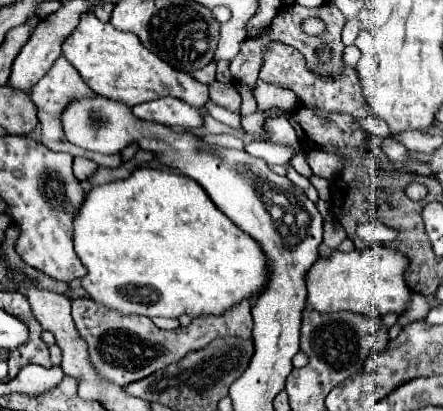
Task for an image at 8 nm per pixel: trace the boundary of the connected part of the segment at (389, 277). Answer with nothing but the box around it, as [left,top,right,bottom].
[308,246,410,320]

